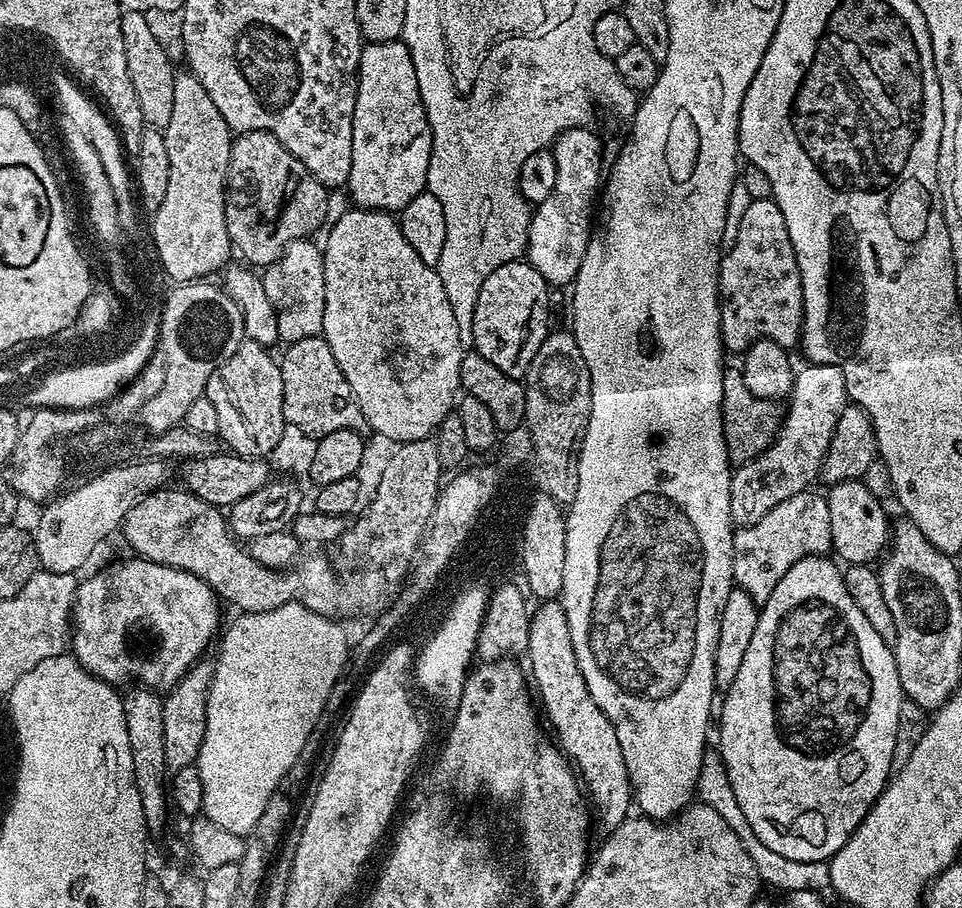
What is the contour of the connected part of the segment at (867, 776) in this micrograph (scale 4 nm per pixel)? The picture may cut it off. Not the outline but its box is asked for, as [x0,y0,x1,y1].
[718,556,906,862]

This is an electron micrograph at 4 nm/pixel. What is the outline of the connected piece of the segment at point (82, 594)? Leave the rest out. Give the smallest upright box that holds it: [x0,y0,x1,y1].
[70,559,222,690]

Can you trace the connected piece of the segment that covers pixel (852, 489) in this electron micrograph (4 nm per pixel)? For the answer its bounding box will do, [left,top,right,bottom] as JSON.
[827,479,890,565]

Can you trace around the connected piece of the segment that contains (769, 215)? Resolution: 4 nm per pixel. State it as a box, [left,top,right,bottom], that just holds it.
[720,200,804,354]

